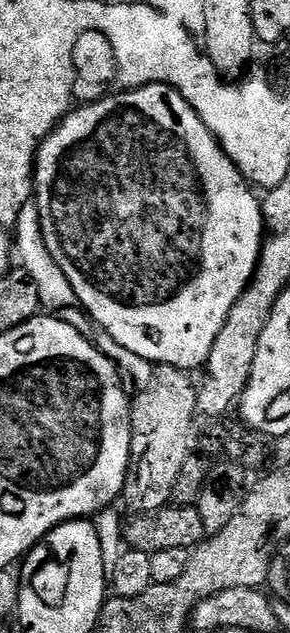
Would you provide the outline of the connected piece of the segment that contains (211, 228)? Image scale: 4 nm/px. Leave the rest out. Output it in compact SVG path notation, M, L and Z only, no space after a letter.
M150 83L141 88L131 90L120 90L118 93L112 93L105 99L98 99L96 103L85 103L76 106L67 112L57 126L47 134L47 138L39 145L39 152L35 154L35 177L33 180L33 200L40 211L41 231L44 234L45 245L48 253L53 260L60 266L61 273L65 273L73 291L76 293L78 304L83 311L90 316L92 324L104 327L108 331L109 339L116 342L117 345L124 346L130 352L135 353L137 357L144 358L145 361L165 367L176 367L188 373L194 372L194 367L202 368L209 357L209 349L213 349L213 341L217 341L217 333L221 333L221 325L225 325L225 317L229 317L229 309L241 297L241 293L249 285L249 281L255 272L255 266L259 260L259 254L263 248L263 236L265 234L265 224L263 221L263 205L260 196L255 196L252 184L248 183L247 178L239 171L237 164L223 152L223 146L215 140L215 134L201 121L201 117L191 108L191 102L184 97L176 87L170 87L168 83Z

